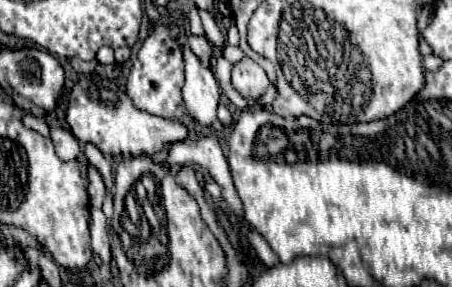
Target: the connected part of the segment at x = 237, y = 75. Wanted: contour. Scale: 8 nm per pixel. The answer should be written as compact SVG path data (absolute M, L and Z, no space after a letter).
M245 56L237 64L233 64L231 84L241 96L257 98L265 92L265 88L269 86L269 80L267 80L267 74L263 72L263 68Z

